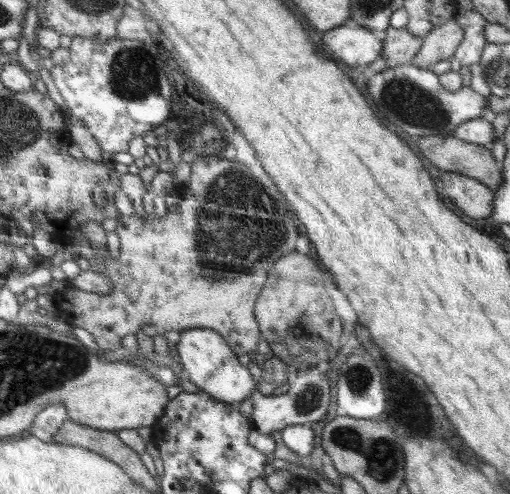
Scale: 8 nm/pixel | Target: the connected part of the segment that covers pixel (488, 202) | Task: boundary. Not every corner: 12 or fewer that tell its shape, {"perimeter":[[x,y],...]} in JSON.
{"perimeter":[[441,171],[446,199],[469,219],[494,212],[494,192],[465,174]]}

